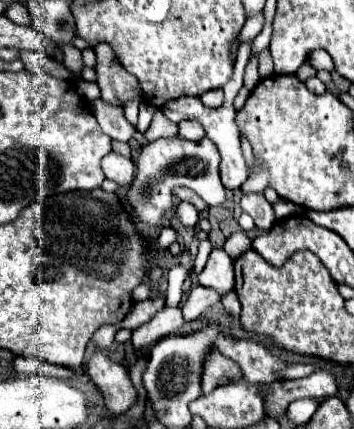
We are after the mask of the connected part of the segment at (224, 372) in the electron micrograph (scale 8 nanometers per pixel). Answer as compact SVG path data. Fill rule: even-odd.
M210 349L202 363L202 395L208 395L216 385L222 385L222 377L224 383L234 381L238 377L238 367L216 349Z

